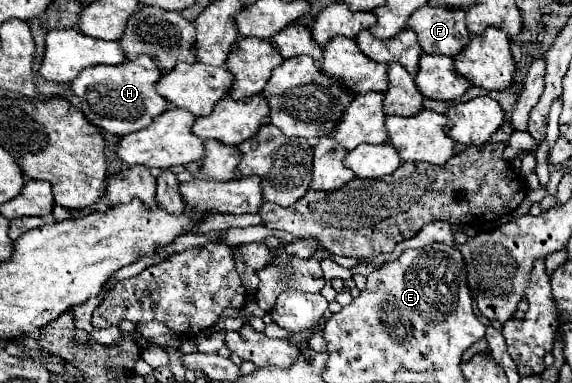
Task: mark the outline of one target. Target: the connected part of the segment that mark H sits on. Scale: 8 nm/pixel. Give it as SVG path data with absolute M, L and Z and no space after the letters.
M138 56L136 60L126 60L116 66L92 66L84 68L72 82L70 88L80 100L80 110L92 122L94 126L116 134L132 134L142 128L146 128L154 116L162 114L164 110L172 108L164 98L160 98L154 90L156 80L160 80L160 70L154 62L154 58L148 56Z

